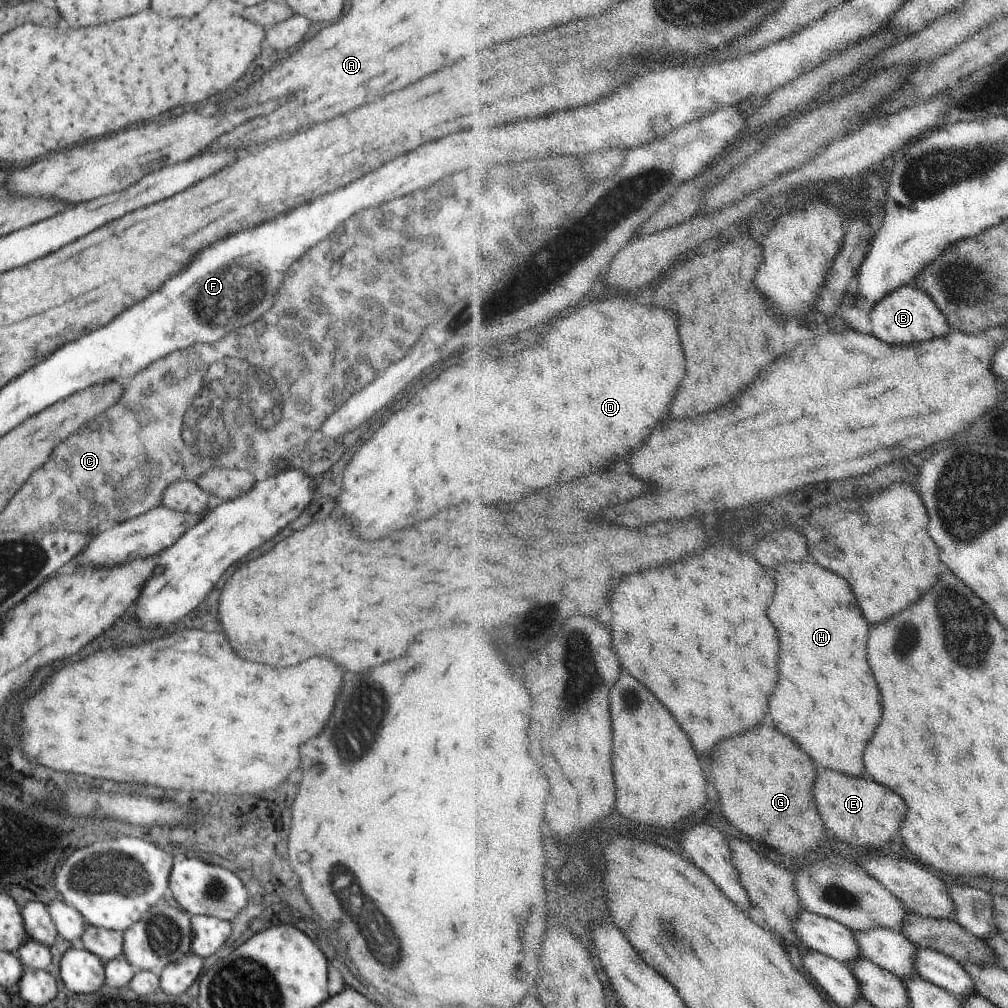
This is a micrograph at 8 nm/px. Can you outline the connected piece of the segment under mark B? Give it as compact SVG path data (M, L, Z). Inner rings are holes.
M914 284L903 286L893 295L885 297L874 309L872 324L874 324L874 334L882 336L884 340L890 340L892 344L922 342L946 334L950 330L946 316L938 310L929 293Z

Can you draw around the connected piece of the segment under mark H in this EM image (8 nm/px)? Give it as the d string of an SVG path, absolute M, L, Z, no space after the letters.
M782 562L778 568L778 596L770 618L782 632L782 660L780 684L772 696L772 718L782 732L794 736L814 760L826 768L838 768L862 776L866 772L864 752L874 738L884 718L884 704L880 684L870 668L868 638L872 632L870 620L864 616L860 602L850 582L818 562Z

